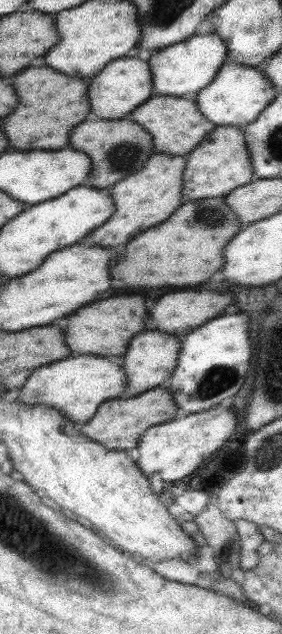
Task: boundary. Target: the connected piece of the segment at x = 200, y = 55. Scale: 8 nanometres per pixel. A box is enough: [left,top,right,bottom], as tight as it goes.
[148,31,228,99]

